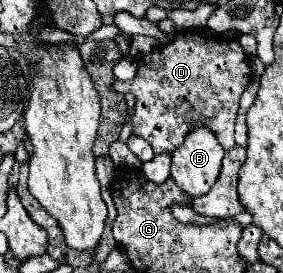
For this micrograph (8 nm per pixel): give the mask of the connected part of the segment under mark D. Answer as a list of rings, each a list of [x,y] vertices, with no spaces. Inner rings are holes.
[[[186,32],[186,34],[176,34],[174,42],[166,46],[154,48],[150,54],[146,54],[140,60],[136,78],[130,82],[120,82],[116,80],[112,84],[114,90],[120,94],[132,92],[136,96],[136,108],[134,108],[134,134],[150,142],[156,154],[160,152],[174,152],[182,142],[184,136],[196,128],[196,126],[206,126],[210,128],[220,146],[224,150],[234,148],[234,124],[236,124],[236,112],[238,112],[238,100],[244,92],[244,88],[250,82],[250,62],[248,56],[244,54],[242,46],[234,36],[218,36],[218,34],[202,34],[202,32]]]

